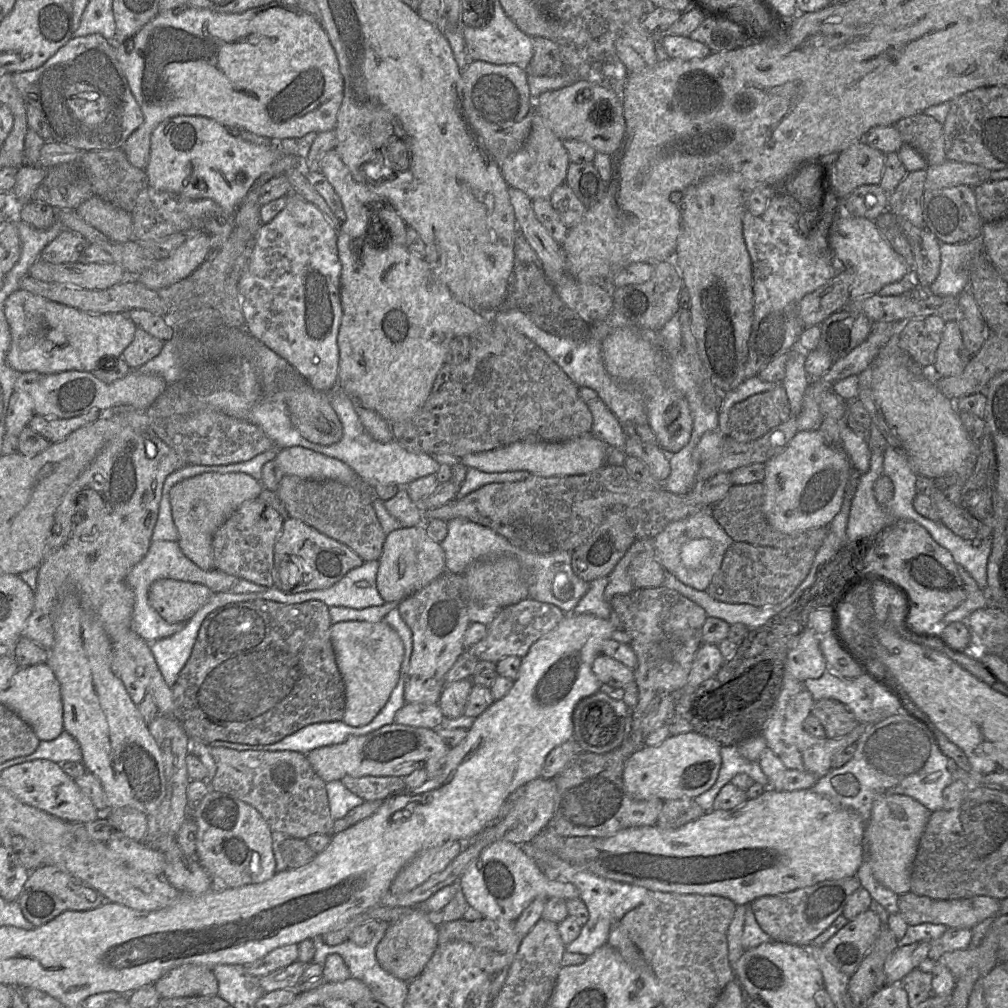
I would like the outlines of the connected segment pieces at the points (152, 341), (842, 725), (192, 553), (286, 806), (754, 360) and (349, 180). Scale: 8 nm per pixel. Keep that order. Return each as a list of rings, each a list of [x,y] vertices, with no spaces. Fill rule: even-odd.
[[[137,327],[133,341],[123,351],[121,358],[131,368],[137,370],[162,351],[164,342]]]
[[[834,699],[815,701],[811,713],[820,721],[829,739],[845,736],[859,724],[847,707]]]
[[[204,473],[174,485],[169,501],[178,533],[177,543],[183,554],[202,570],[214,569],[214,533],[242,503],[257,498],[262,490],[261,482],[242,473]]]
[[[212,745],[209,747],[209,752],[216,764],[216,773],[208,781],[211,789],[236,797],[250,804],[261,814],[272,832],[282,832],[296,839],[306,839],[314,834],[333,834],[334,819],[330,814],[326,784],[314,772],[304,754],[288,750],[237,751]]]
[[[748,210],[742,219],[743,235],[750,254],[753,268],[754,315],[752,330],[748,340],[748,358],[745,364],[745,377],[751,378],[774,359],[787,354],[796,347],[805,327],[797,314],[798,303],[807,294],[826,284],[838,273],[838,263],[832,253],[825,254],[814,247],[809,239],[799,234],[795,225],[768,223],[761,216],[754,216]]]
[[[336,149],[328,151],[320,161],[319,171],[328,179],[337,194],[339,195],[346,219],[341,223],[338,228],[338,255],[341,262],[342,270],[340,277],[340,298],[343,310],[342,320],[337,337],[337,344],[339,349],[339,372],[337,385],[351,397],[357,406],[376,412],[389,424],[403,422],[411,419],[422,408],[427,398],[429,397],[434,381],[437,377],[439,370],[445,365],[445,356],[449,349],[450,342],[458,336],[470,337],[477,330],[481,329],[484,325],[490,323],[493,319],[483,317],[472,309],[468,308],[459,302],[451,294],[449,289],[437,280],[425,258],[418,258],[414,256],[407,247],[407,225],[396,210],[389,204],[383,197],[375,194],[369,187],[362,182],[355,180],[348,169],[343,163]],[[369,228],[370,238],[376,243],[383,243],[380,246],[372,246],[367,239],[367,229]]]

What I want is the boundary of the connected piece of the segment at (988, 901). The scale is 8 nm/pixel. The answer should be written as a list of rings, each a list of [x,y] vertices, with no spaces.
[[[912,892],[899,895],[898,911],[908,925],[921,923],[943,924],[948,928],[972,929],[984,919],[995,916],[1000,909],[1001,901],[989,896],[973,896],[952,900],[940,900],[921,896]]]

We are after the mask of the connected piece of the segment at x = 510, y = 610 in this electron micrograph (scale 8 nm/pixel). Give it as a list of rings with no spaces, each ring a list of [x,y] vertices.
[[[532,598],[524,599],[516,604],[501,608],[497,616],[487,627],[486,636],[475,645],[467,648],[479,661],[497,663],[508,656],[524,657],[537,640],[554,629],[565,617],[565,613],[557,606],[538,602]]]

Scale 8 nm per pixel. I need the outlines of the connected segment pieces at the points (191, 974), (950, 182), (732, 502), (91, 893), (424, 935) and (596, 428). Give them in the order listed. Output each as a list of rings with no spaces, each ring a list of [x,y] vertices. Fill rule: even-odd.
[[[186,964],[172,969],[154,983],[161,999],[215,996],[218,981],[211,967]]]
[[[947,160],[940,165],[927,166],[925,189],[942,189],[959,185],[975,187],[988,181],[991,172],[977,164]]]
[[[762,482],[732,485],[725,497],[711,507],[715,521],[734,542],[745,542],[755,546],[779,549],[811,548],[819,550],[828,536],[829,526],[812,528],[794,534],[775,530],[767,521],[763,511],[764,488]]]
[[[44,865],[32,870],[17,899],[24,917],[35,927],[41,926],[64,911],[86,911],[102,905],[106,899],[91,885],[56,866]]]
[[[414,907],[410,914],[390,923],[376,947],[376,958],[385,971],[407,982],[422,972],[438,945],[437,926],[430,922],[427,912]]]
[[[599,397],[587,401],[586,404],[593,418],[590,434],[602,440],[608,447],[623,451],[626,435],[614,413]]]

